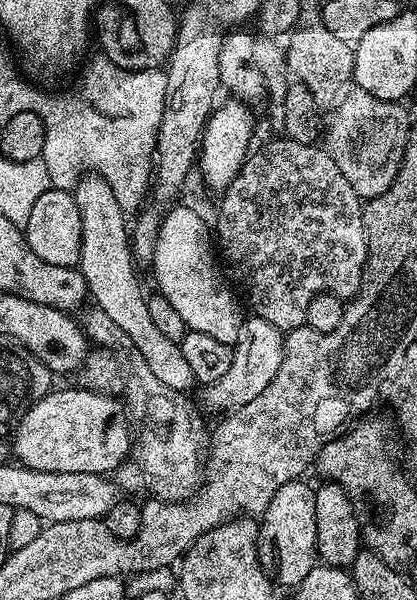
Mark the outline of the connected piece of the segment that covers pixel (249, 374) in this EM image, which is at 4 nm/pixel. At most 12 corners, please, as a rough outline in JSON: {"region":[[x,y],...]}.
{"region":[[244,319],[233,363],[202,389],[226,414],[253,402],[281,370],[284,333]]}

